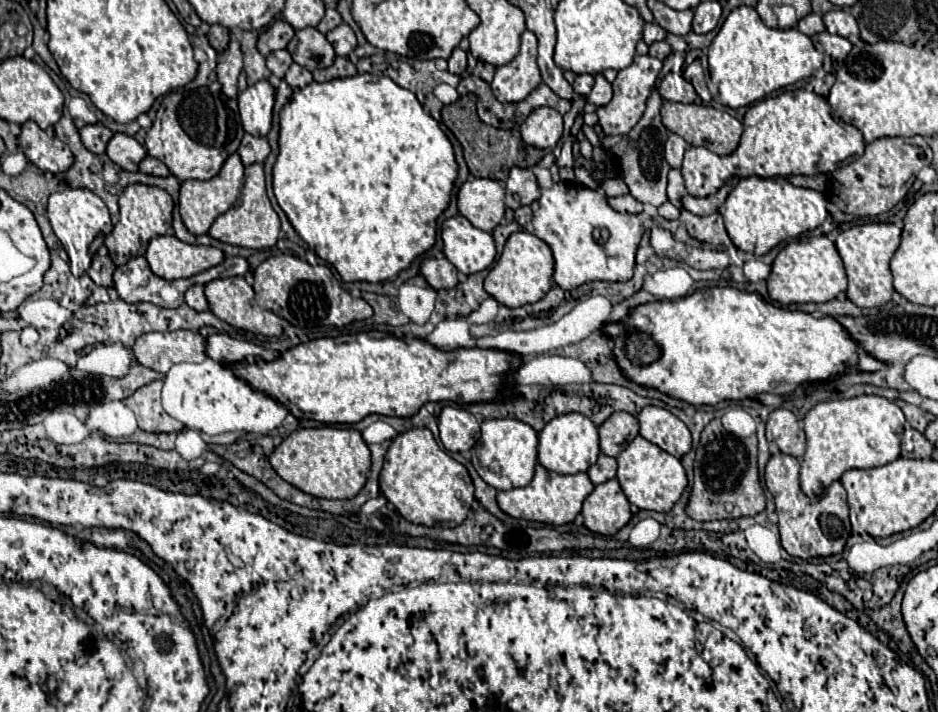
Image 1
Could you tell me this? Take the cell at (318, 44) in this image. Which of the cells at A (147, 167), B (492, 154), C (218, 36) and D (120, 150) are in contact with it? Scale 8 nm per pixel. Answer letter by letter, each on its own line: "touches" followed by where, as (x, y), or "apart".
A: apart
B: apart
C: apart
D: apart

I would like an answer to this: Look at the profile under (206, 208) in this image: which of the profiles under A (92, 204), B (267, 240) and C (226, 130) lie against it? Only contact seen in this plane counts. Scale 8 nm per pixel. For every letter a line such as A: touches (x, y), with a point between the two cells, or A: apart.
A: apart
B: touches (233, 204)
C: touches (215, 174)

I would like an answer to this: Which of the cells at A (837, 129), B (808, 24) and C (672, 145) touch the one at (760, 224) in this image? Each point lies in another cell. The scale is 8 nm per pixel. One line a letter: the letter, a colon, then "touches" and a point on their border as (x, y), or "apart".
A: touches (761, 177)
B: apart
C: apart

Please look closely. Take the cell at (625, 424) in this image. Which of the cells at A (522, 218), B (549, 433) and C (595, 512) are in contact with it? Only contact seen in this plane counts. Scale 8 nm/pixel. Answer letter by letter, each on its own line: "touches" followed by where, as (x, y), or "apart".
A: apart
B: touches (598, 440)
C: apart

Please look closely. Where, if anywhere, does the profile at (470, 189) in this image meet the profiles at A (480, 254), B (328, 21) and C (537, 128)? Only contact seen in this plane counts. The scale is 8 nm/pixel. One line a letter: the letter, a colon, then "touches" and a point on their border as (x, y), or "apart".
A: touches (473, 224)
B: apart
C: apart

